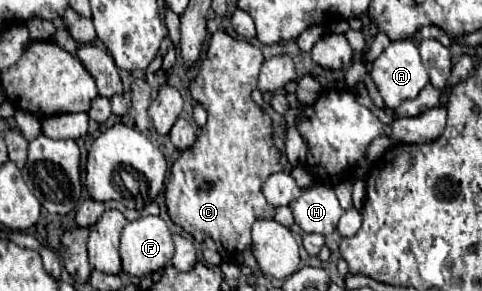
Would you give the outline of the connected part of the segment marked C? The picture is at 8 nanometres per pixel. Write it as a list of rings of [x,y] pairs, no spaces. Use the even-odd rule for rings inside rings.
[[[217,31],[211,35],[207,59],[203,61],[199,75],[191,83],[191,95],[207,109],[209,119],[207,125],[201,129],[195,145],[191,145],[191,149],[185,149],[172,165],[164,191],[165,197],[171,199],[167,201],[167,211],[175,225],[183,227],[183,231],[191,233],[199,243],[211,237],[225,263],[241,265],[243,261],[243,265],[249,265],[255,275],[261,275],[261,271],[251,253],[251,225],[255,219],[271,219],[275,215],[275,207],[263,197],[261,187],[271,173],[283,169],[281,153],[273,143],[271,117],[263,113],[251,99],[251,91],[257,87],[261,65],[263,53],[259,47],[251,45],[245,39],[233,39],[225,31]]]

